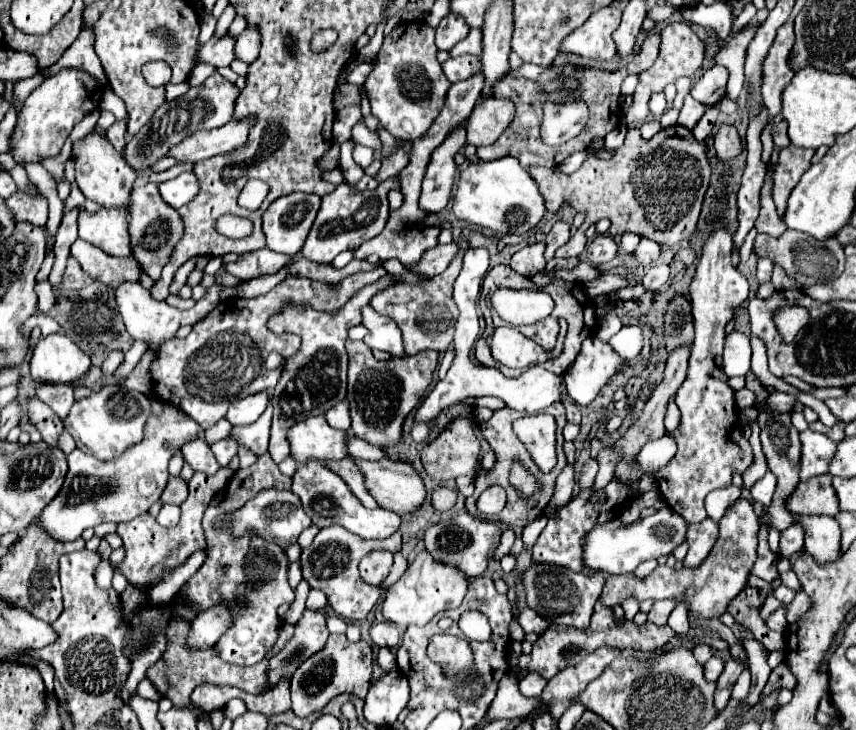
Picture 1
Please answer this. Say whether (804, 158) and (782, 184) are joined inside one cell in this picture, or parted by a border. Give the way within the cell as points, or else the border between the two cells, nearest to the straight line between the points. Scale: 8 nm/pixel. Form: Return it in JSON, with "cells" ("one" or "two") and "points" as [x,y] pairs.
{"cells":"one","points":[[785,165]]}

